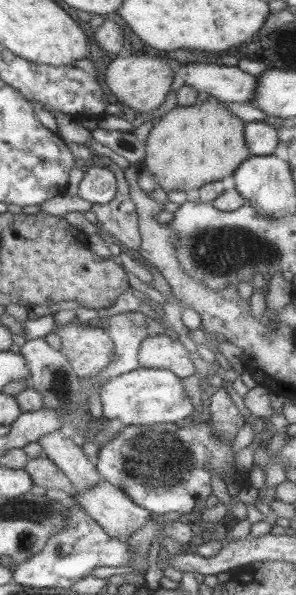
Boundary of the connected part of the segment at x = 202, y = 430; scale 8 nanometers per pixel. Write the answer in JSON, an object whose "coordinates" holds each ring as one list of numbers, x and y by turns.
{"coordinates":[[223,386,215,388,210,395,211,426,223,436,220,441,203,421,201,424,190,422,187,427,179,428,175,423,122,426,118,435,100,448,99,473,124,490,133,502,160,515,167,512,189,514,205,509,207,498,213,494,211,470,220,478,229,473,240,488,251,487,248,472,235,468,235,453,229,448,235,432,243,426,243,418,227,398]]}

